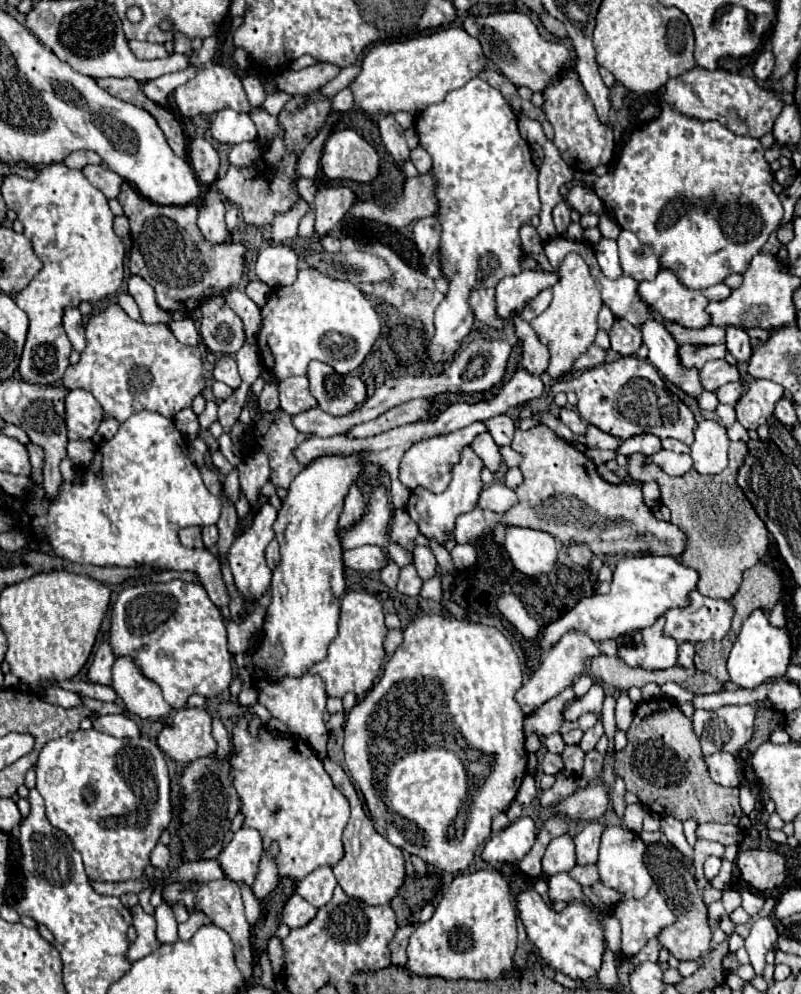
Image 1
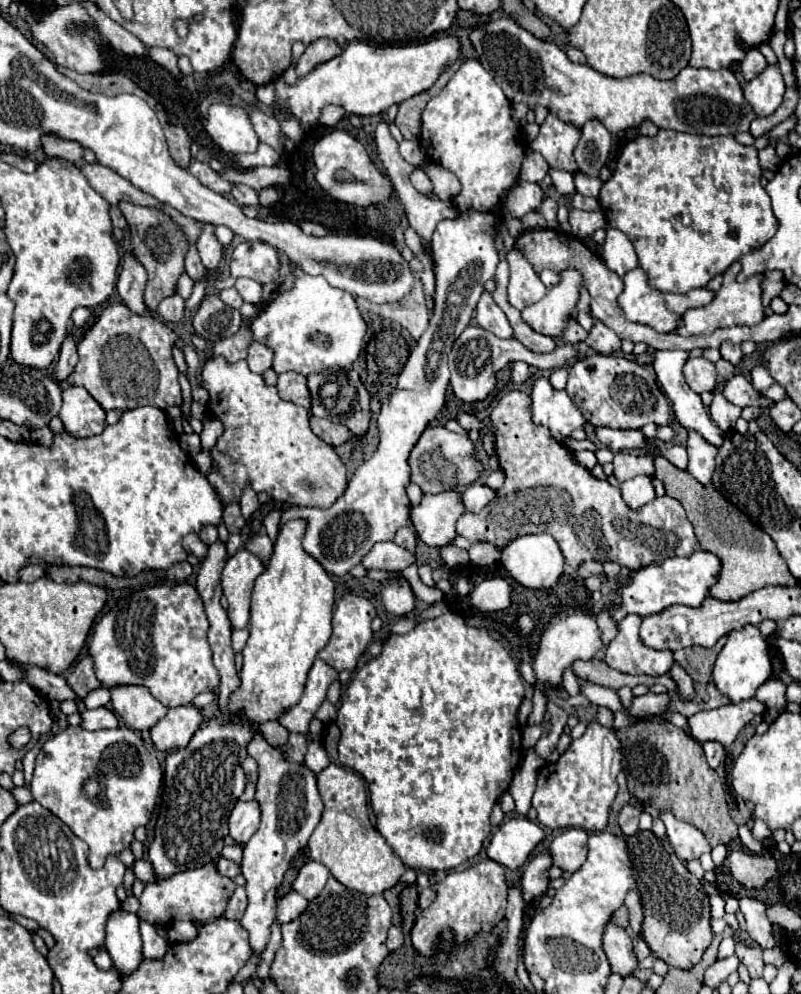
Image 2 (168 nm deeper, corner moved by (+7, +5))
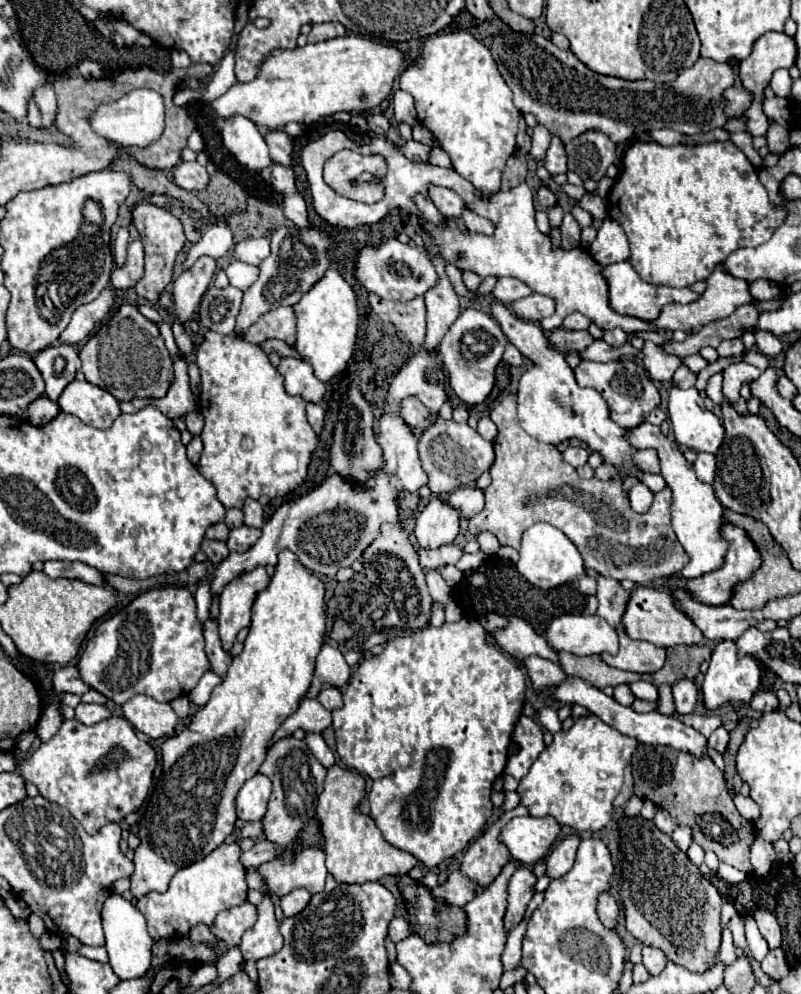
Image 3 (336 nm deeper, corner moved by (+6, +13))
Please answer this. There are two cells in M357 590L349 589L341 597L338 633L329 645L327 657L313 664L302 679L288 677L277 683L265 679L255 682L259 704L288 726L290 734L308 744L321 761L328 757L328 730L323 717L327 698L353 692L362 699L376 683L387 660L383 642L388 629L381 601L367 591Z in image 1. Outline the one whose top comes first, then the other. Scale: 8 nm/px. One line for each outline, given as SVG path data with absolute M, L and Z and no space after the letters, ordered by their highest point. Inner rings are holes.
M349 589L341 597L337 636L329 645L327 657L308 670L308 673L321 676L328 697L342 697L353 692L362 699L376 683L387 660L383 642L388 629L381 601L367 591L357 590L351 592Z
M306 673L302 679L288 677L277 683L262 679L256 681L255 685L258 690L259 704L262 704L272 717L288 726L290 734L308 744L319 760L326 760L328 730L323 714L326 712L325 704L328 695L321 676Z

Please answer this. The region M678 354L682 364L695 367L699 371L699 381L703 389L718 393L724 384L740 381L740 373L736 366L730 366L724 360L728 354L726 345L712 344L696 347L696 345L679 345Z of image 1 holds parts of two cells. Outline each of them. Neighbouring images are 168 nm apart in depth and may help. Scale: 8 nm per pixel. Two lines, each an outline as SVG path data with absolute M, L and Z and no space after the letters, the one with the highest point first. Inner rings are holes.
M724 343L704 345L702 347L682 344L679 345L678 354L682 364L686 367L695 367L698 370L701 369L708 360L724 359L725 355L728 354L728 351Z
M711 359L699 371L699 381L703 389L718 393L724 384L740 381L740 373L736 366L730 366L724 359Z

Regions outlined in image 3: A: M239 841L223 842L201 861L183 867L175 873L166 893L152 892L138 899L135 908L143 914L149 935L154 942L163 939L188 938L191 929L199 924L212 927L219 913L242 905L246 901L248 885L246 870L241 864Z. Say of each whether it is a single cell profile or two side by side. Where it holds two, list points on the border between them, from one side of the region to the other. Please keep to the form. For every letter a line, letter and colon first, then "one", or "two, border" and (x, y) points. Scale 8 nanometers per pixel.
A: one

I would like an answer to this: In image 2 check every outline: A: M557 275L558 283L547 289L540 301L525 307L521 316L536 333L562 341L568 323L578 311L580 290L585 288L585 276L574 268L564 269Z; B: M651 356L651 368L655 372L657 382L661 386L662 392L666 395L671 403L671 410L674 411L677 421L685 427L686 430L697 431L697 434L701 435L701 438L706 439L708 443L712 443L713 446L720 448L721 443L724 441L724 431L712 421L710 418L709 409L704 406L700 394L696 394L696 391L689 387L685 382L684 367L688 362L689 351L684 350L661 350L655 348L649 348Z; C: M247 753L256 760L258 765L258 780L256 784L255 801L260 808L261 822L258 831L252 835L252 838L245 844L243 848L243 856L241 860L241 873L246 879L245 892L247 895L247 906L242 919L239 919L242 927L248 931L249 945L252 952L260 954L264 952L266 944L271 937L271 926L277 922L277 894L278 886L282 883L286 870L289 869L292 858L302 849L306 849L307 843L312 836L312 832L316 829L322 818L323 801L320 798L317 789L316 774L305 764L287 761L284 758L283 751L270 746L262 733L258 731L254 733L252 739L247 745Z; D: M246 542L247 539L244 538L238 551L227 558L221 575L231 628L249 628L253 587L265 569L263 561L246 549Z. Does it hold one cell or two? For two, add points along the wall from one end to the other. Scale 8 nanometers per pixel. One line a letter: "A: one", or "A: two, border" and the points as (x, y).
A: one
B: one
C: one
D: one

